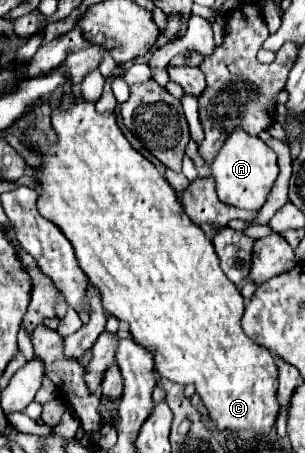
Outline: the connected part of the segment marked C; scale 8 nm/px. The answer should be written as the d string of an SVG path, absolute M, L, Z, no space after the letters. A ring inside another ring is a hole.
M66 81L64 85L60 85L52 95L46 95L42 97L40 101L36 101L34 105L30 105L24 115L28 115L34 107L40 107L48 103L52 107L52 113L50 113L50 121L52 121L52 129L56 131L58 139L56 141L50 141L46 139L46 135L42 131L36 131L34 127L28 127L24 131L24 143L38 155L38 163L34 167L34 177L38 181L38 201L36 201L36 207L38 207L38 213L52 221L62 233L64 237L72 243L74 247L74 253L76 253L76 261L80 265L80 269L86 273L88 281L100 291L100 297L102 297L102 305L104 309L114 315L118 321L128 321L130 325L130 335L132 339L142 345L144 349L148 349L152 355L154 355L154 369L166 377L166 379L172 379L176 383L194 383L196 385L196 391L198 395L202 397L212 421L216 423L216 427L222 431L222 429L228 429L228 431L234 431L238 433L238 437L256 437L258 433L268 433L268 429L272 429L276 425L276 415L278 415L278 401L276 401L276 381L278 381L278 369L276 369L276 363L274 363L274 357L272 353L268 353L268 349L256 345L240 327L240 319L244 315L244 299L240 295L240 291L236 289L236 285L232 281L228 281L228 277L222 273L220 269L220 261L216 257L216 251L214 251L214 245L212 241L204 235L204 231L194 223L190 221L190 217L182 211L182 205L178 203L178 197L174 193L174 189L168 185L168 181L160 175L160 171L144 157L140 155L130 143L128 139L124 137L124 133L120 131L118 123L116 123L116 115L112 111L106 111L106 113L98 113L94 109L94 101L84 101L78 93L74 93L72 89L72 83ZM64 95L72 95L74 97L74 107L70 109L60 109L60 103L62 103L62 97Z

